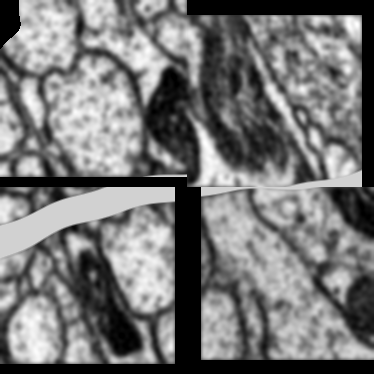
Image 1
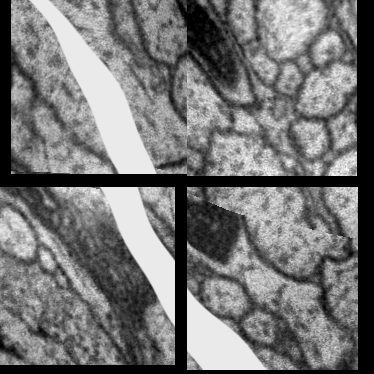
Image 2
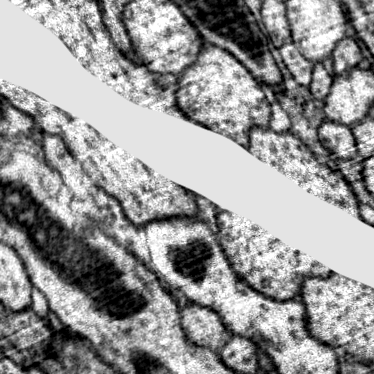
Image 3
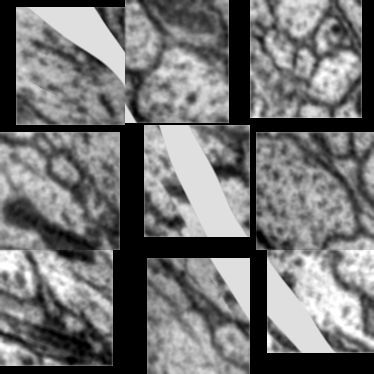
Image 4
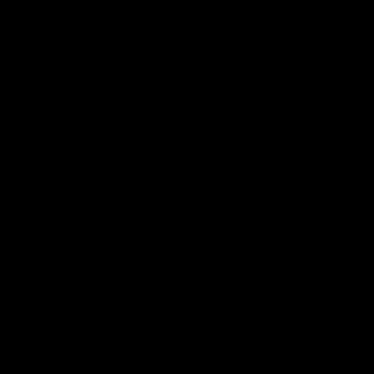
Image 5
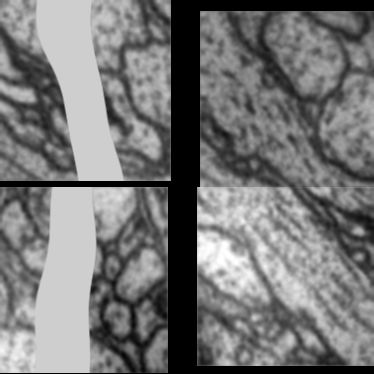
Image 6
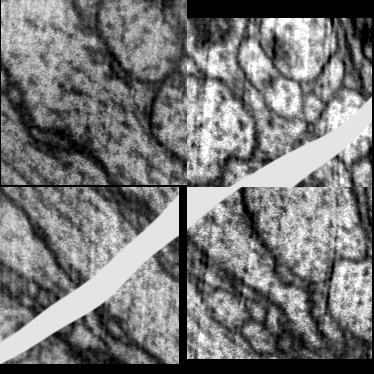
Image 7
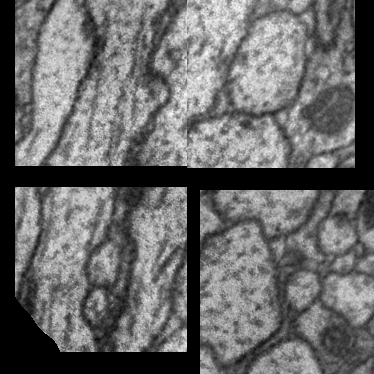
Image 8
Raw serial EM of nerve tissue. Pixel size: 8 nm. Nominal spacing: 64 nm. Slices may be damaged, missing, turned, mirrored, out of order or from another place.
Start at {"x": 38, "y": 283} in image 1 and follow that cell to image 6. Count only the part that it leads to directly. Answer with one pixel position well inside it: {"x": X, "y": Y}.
{"x": 113, "y": 267}

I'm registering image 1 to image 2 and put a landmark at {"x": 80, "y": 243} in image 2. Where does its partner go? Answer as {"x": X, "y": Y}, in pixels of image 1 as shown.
{"x": 278, "y": 147}

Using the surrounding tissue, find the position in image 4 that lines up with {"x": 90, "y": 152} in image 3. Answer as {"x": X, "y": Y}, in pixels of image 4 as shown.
{"x": 99, "y": 162}

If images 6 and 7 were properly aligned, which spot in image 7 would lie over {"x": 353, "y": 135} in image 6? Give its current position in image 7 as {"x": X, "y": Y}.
{"x": 190, "y": 138}

